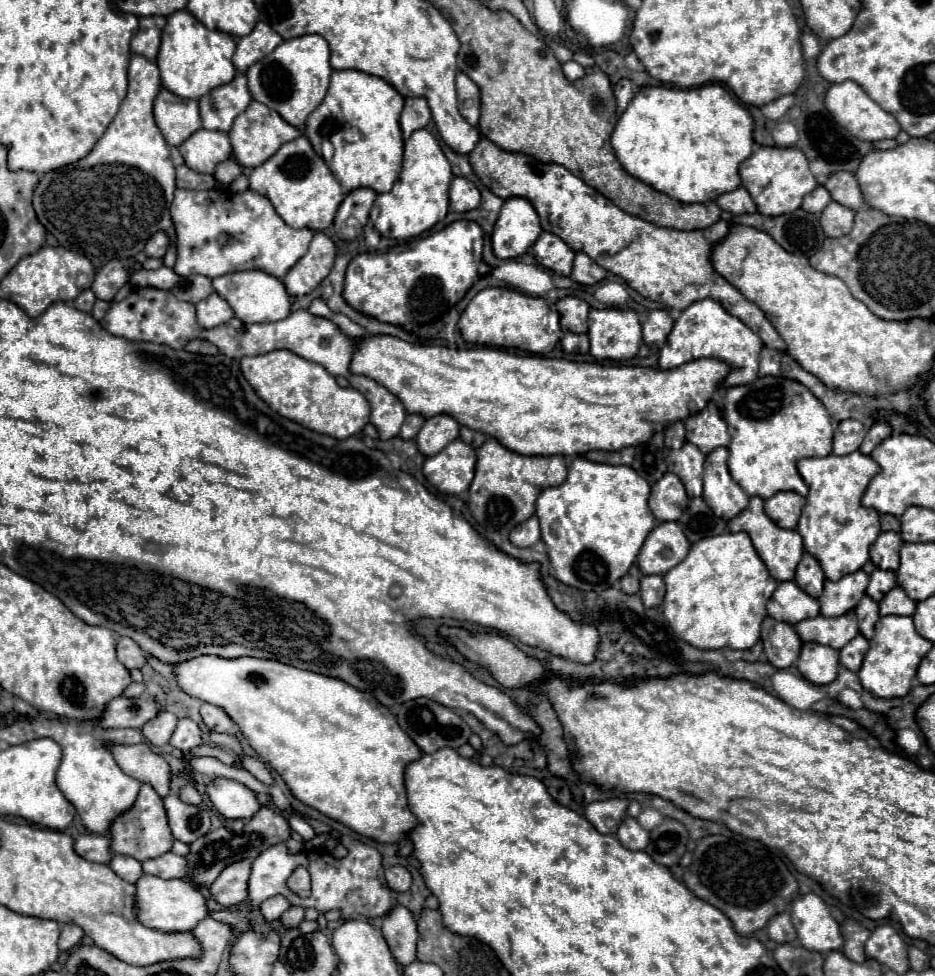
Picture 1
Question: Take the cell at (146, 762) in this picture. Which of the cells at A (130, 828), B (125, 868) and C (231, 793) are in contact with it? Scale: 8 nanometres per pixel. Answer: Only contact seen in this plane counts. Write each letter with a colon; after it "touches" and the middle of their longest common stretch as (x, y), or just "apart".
A: touches (154, 789)
B: apart
C: apart

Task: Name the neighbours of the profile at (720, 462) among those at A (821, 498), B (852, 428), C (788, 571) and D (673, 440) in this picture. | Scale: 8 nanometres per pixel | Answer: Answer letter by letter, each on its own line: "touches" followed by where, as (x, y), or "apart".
A: apart
B: apart
C: touches (741, 511)
D: apart

